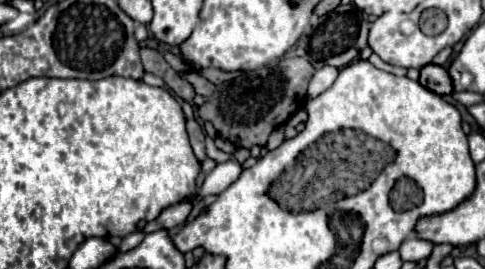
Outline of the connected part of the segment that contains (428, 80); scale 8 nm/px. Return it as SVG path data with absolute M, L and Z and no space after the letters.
M426 64L422 70L420 70L420 80L418 80L424 88L440 94L440 96L446 96L452 92L452 80L448 76L448 72L442 68L442 66L436 66L436 64Z

